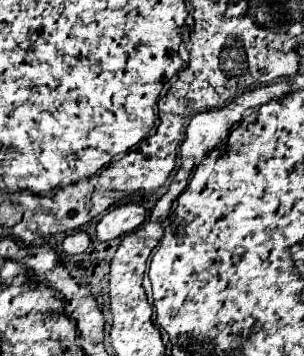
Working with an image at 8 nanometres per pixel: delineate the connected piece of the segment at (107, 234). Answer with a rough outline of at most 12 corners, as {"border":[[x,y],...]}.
{"border":[[141,204],[115,206],[97,224],[97,238],[109,242],[143,224]]}

